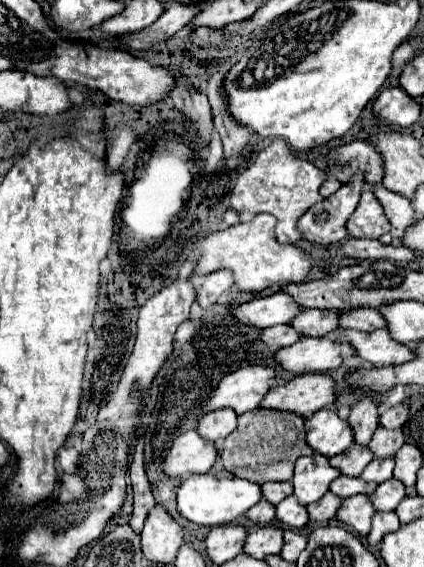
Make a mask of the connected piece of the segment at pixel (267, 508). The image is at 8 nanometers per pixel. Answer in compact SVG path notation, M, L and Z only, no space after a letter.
M259 501L259 505L251 507L247 513L245 513L251 521L255 521L257 525L269 525L273 519L275 519L275 505L271 505L269 501Z

